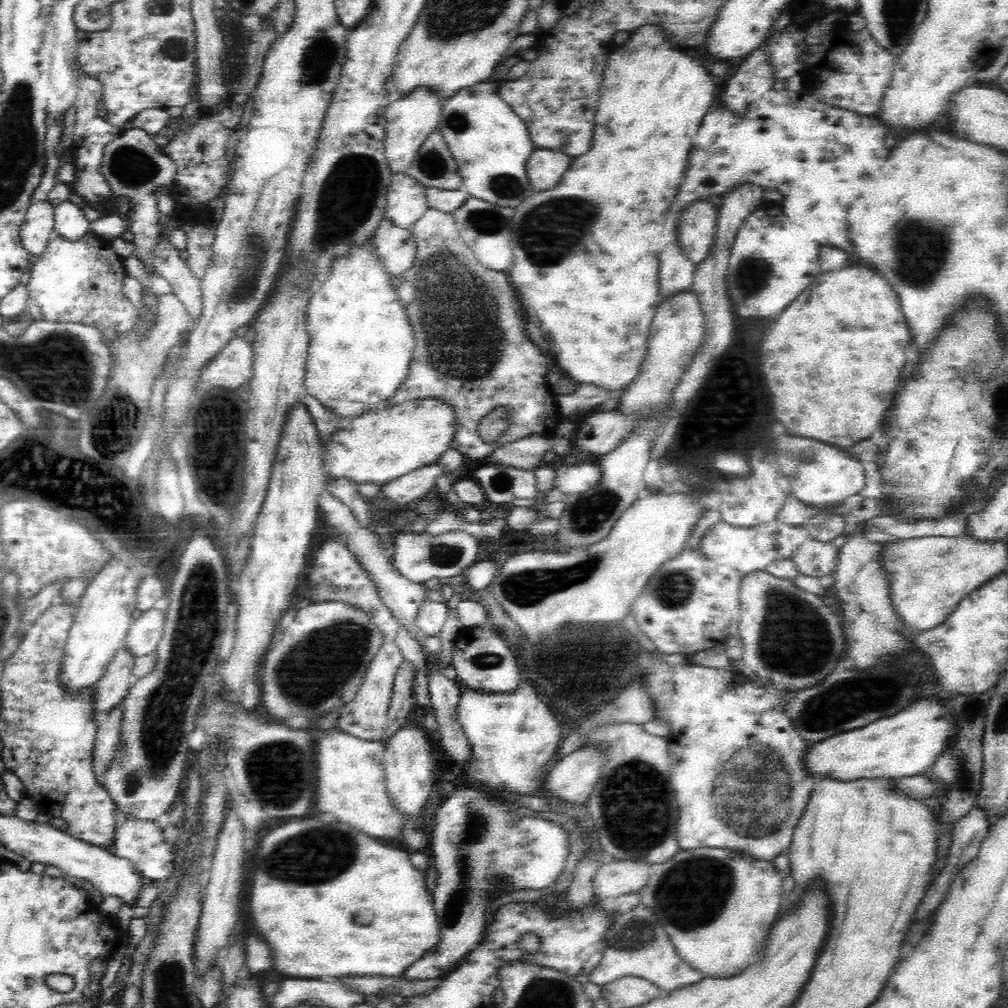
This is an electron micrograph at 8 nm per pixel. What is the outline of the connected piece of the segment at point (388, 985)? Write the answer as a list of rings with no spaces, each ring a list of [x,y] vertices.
[[[404,974],[400,976],[342,976],[342,978],[330,978],[330,980],[342,980],[350,990],[358,990],[364,996],[374,996],[378,992],[386,992],[392,996],[402,998],[414,998],[430,994],[434,988],[440,988],[444,982],[440,978],[432,980],[406,980]]]

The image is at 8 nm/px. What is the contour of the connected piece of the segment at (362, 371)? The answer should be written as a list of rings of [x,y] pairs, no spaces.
[[[372,240],[354,246],[348,256],[332,262],[328,276],[308,302],[306,332],[310,336],[310,348],[306,360],[304,394],[316,396],[326,408],[342,416],[346,422],[350,418],[368,414],[376,404],[392,398],[400,384],[404,384],[414,352],[412,326],[408,312],[398,300],[396,278],[386,272],[384,260],[380,260],[376,254]]]

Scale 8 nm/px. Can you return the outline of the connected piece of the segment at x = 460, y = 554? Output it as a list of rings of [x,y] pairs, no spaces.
[[[410,526],[404,532],[396,532],[392,538],[392,546],[396,546],[394,554],[394,568],[400,572],[402,578],[412,580],[416,584],[424,584],[426,580],[442,580],[442,578],[458,578],[464,576],[470,566],[476,564],[478,558],[478,538],[468,532],[444,532],[440,536],[428,536],[410,532]]]

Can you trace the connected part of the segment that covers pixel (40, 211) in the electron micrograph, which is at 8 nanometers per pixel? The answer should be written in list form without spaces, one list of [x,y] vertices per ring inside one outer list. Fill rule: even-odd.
[[[32,200],[30,208],[26,212],[24,226],[20,230],[20,240],[22,240],[22,246],[32,256],[44,254],[48,244],[56,238],[54,210],[56,210],[56,206],[52,206],[48,200],[44,200],[44,202]]]

